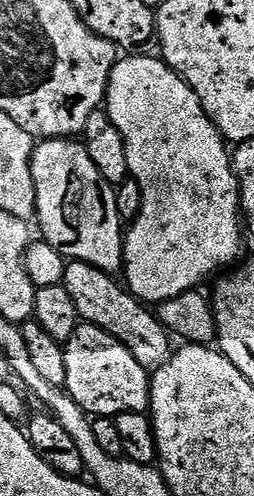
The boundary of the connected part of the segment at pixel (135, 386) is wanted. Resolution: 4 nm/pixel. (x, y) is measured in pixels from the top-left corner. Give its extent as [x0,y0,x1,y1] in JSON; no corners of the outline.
[63,321,151,417]

